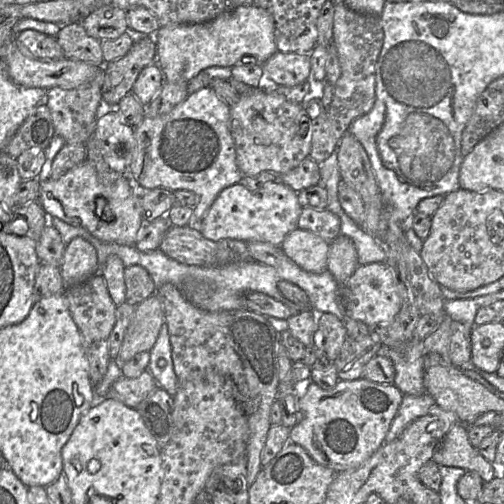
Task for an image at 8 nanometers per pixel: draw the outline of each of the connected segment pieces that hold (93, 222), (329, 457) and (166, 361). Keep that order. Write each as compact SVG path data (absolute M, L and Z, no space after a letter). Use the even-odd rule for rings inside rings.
M87 160L69 169L57 179L40 180L38 202L48 216L57 217L64 222L81 227L103 242L121 245L134 245L137 233L143 225L141 197L147 190L131 177L118 175L113 183L104 185L95 167ZM107 204L113 212L113 219L105 221L96 215L96 205L103 210Z
M365 377L339 380L332 389L325 390L313 381L303 397L298 399L299 421L290 430L290 442L302 446L319 464L336 472L361 467L380 448L400 408L404 394L394 384L371 381Z
M163 322L154 346L149 351L150 360L147 371L173 397L177 391L178 380L174 372L168 324Z

